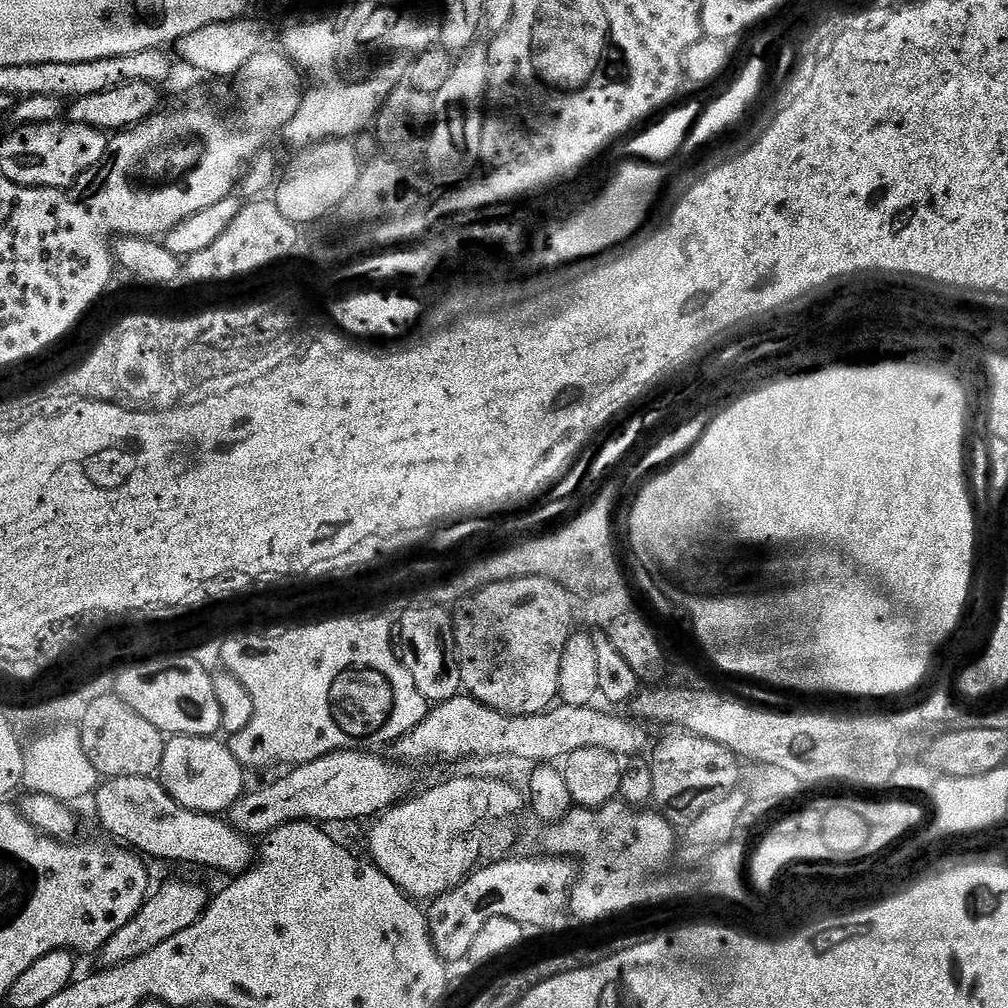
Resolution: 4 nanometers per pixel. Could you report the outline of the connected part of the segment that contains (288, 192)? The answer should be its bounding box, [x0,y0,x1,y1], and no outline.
[274,138,362,226]

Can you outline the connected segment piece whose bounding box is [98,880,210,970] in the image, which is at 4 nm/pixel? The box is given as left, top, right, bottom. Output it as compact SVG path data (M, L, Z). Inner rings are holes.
M172 880L169 884L162 885L157 892L155 889L138 910L138 914L134 914L134 918L130 918L130 922L126 922L126 926L122 926L122 930L118 930L118 934L114 934L114 938L110 938L110 942L106 942L100 949L99 967L107 970L114 966L122 966L154 950L154 946L166 942L166 938L182 934L186 926L194 926L194 922L198 922L201 914L208 909L209 899L210 892L207 892L202 885L191 884L188 880Z

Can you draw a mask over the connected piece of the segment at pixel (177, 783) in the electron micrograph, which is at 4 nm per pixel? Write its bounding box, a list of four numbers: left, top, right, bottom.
[158,736,246,814]

